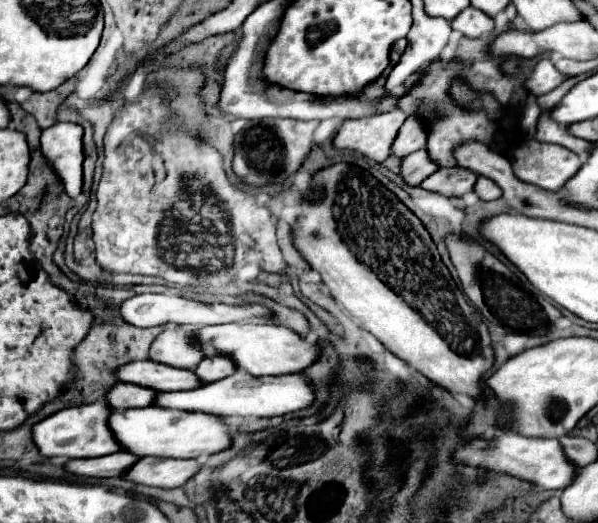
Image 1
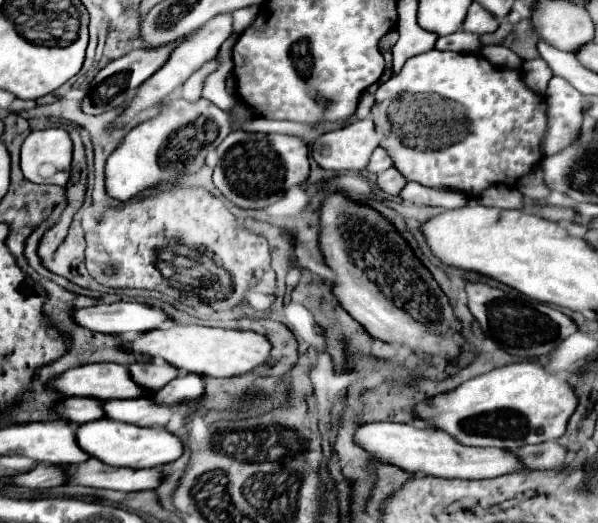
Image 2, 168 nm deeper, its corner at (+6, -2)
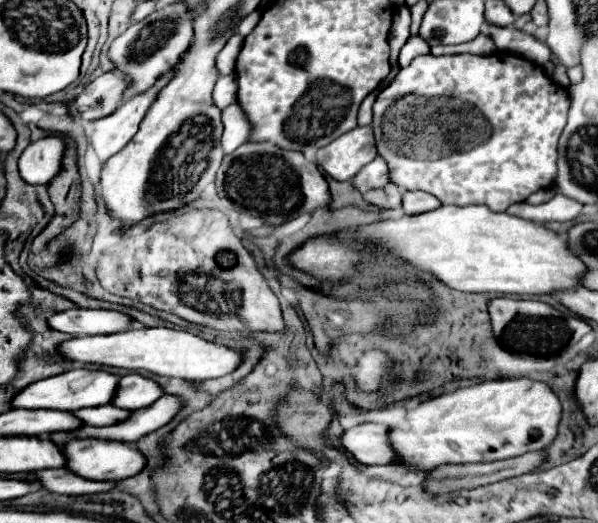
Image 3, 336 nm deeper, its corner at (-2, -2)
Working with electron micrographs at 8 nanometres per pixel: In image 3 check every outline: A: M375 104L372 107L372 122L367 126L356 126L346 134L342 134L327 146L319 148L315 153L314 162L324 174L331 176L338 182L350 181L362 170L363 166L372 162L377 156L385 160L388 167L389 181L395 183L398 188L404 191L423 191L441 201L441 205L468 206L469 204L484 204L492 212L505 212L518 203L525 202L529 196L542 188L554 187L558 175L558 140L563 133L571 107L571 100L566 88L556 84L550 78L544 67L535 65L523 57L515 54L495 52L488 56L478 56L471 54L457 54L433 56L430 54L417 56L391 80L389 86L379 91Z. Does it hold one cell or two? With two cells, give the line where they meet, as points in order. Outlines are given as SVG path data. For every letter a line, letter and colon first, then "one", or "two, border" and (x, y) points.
A: two, border (370, 124), (374, 139), (378, 154)

